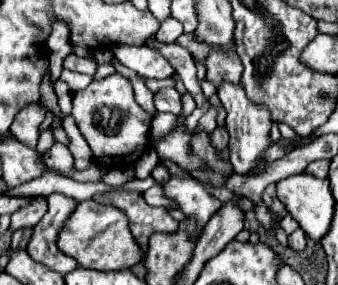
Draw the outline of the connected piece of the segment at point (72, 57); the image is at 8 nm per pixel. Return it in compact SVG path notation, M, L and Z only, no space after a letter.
M72 53L64 60L63 67L86 75L94 75L98 69L98 63L92 61L90 57L79 57Z

